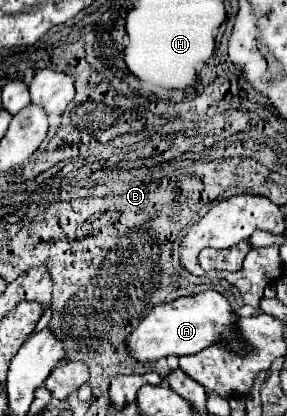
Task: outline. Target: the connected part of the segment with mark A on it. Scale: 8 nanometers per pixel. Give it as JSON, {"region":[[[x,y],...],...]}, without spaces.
{"region":[[[204,291],[192,297],[180,297],[176,301],[156,305],[136,331],[126,339],[128,351],[140,363],[152,363],[166,355],[194,355],[214,343],[224,345],[228,351],[246,355],[250,349],[242,335],[236,331],[240,317],[232,311],[228,299],[218,291]]]}

